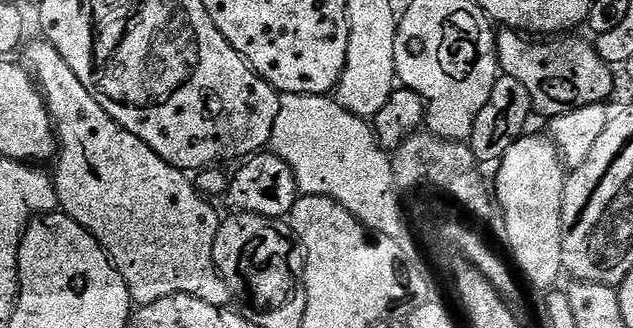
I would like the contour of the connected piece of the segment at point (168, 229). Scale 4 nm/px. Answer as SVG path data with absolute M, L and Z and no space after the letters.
M39 41L40 43L29 42L26 50L23 52L23 62L29 71L32 72L32 78L36 80L36 85L44 94L44 104L48 107L48 112L52 118L52 126L56 133L56 142L58 144L58 154L55 156L56 171L54 170L54 182L56 184L56 201L59 210L65 215L69 215L74 221L78 221L78 225L82 225L82 229L86 229L93 235L100 244L104 246L104 251L112 259L112 264L122 273L122 277L126 281L126 285L130 289L130 297L133 304L137 308L150 305L154 301L162 301L162 297L170 297L171 295L193 295L196 299L206 301L215 307L223 307L233 302L230 289L226 285L226 281L220 276L220 271L216 267L216 262L212 256L212 246L216 240L216 234L220 228L222 219L218 217L217 211L209 204L211 203L200 191L195 182L185 172L180 171L171 166L162 157L158 157L158 153L154 153L154 149L150 149L150 145L146 145L138 137L134 137L134 133L130 133L122 125L118 125L118 121L114 121L110 117L110 113L106 113L106 109L102 109L102 105L98 105L98 101L94 101L94 97L90 97L90 93L86 90L86 85L82 85L82 81L78 81L74 69L70 69L70 65L66 65L66 61L62 61L62 53L58 53L58 49L54 49L54 45L50 45L47 41Z

